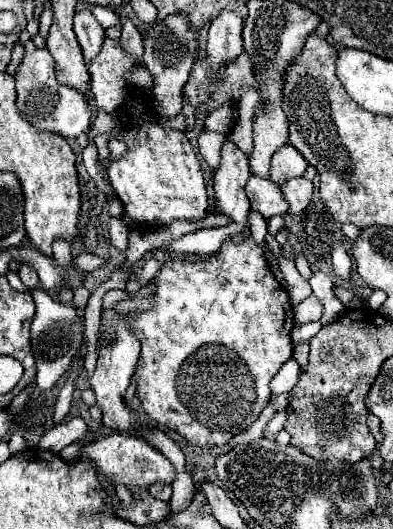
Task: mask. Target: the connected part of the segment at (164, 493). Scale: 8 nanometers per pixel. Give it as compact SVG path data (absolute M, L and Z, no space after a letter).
M153 483L153 485L149 487L149 493L151 493L155 499L169 501L169 499L171 499L173 489L171 489L171 485L167 485L167 483Z

